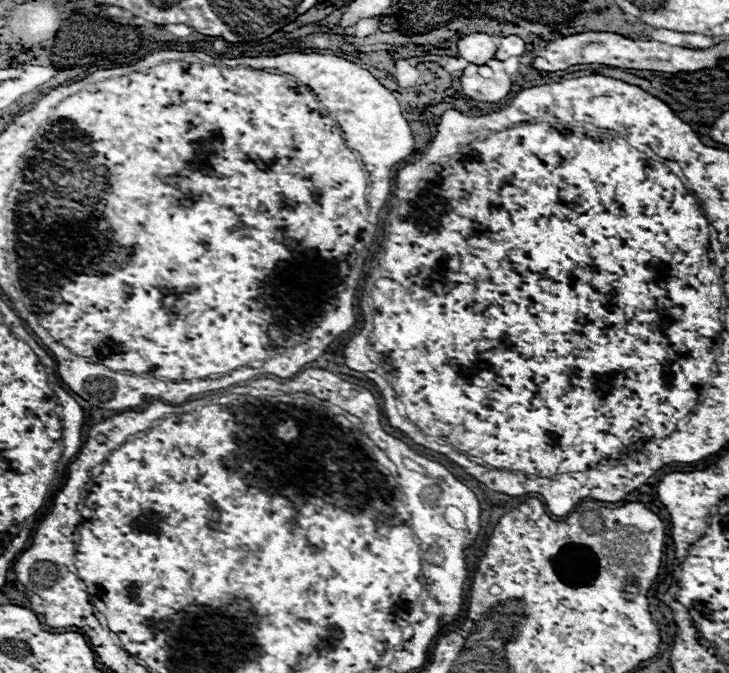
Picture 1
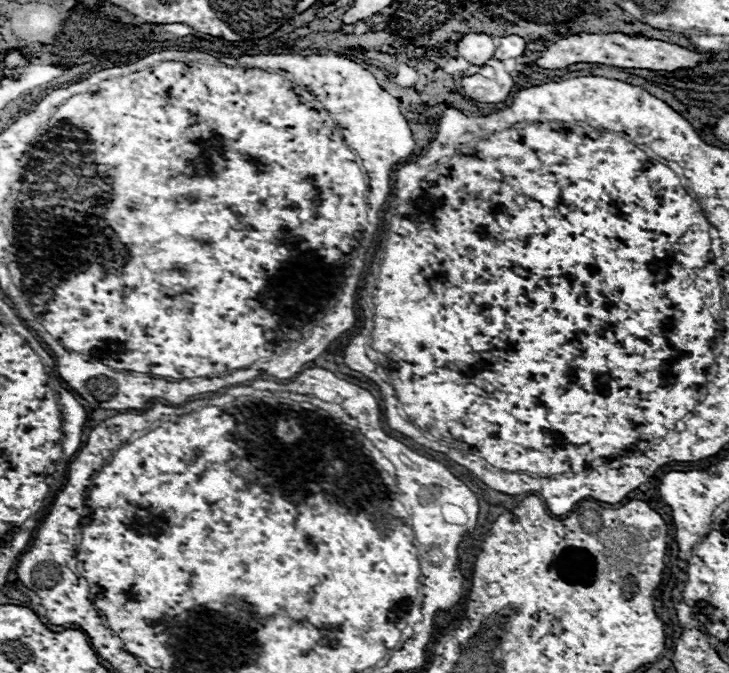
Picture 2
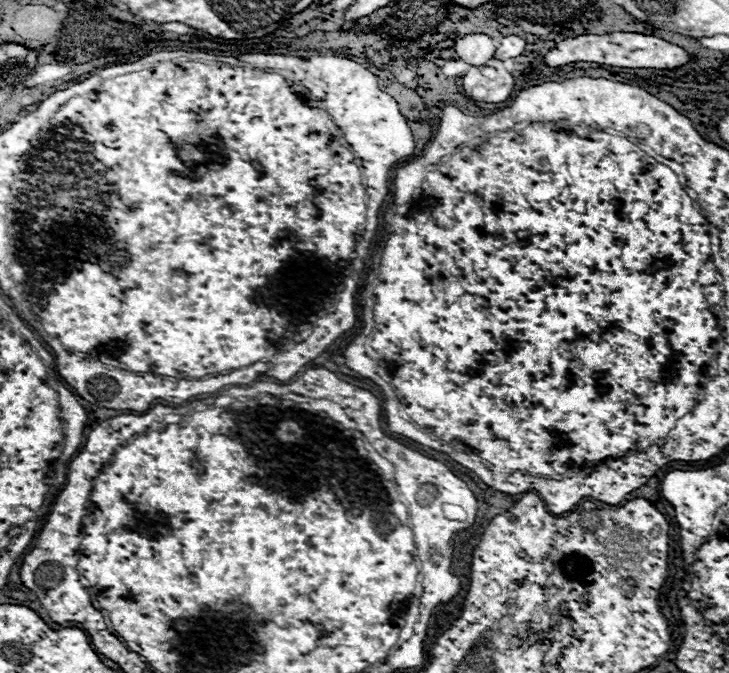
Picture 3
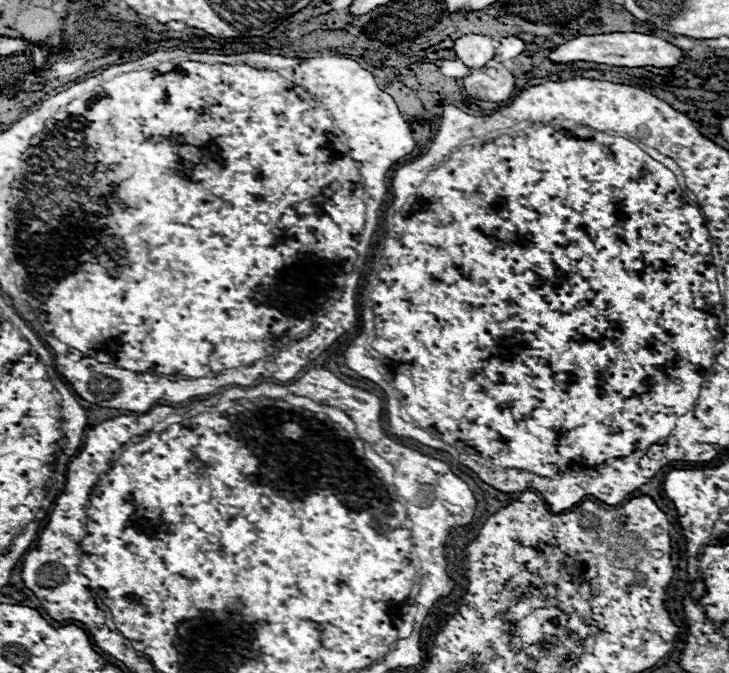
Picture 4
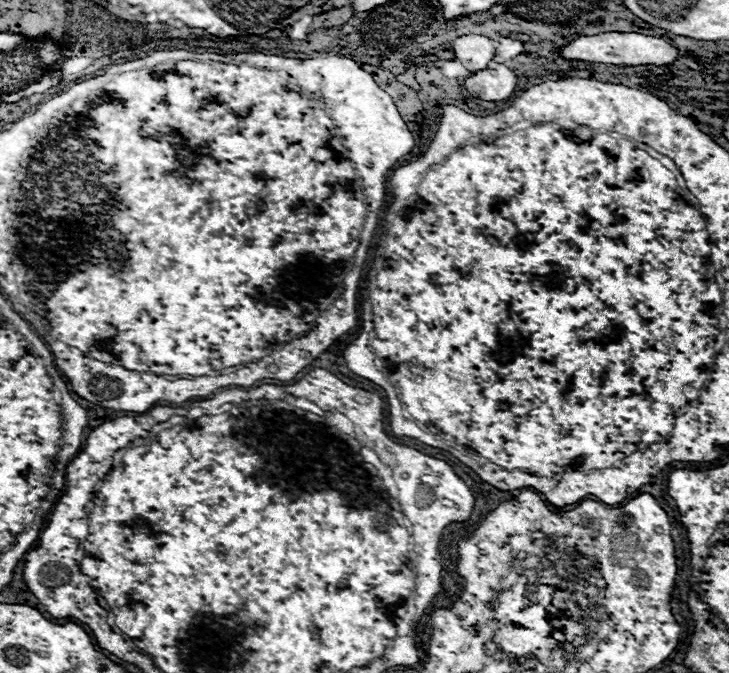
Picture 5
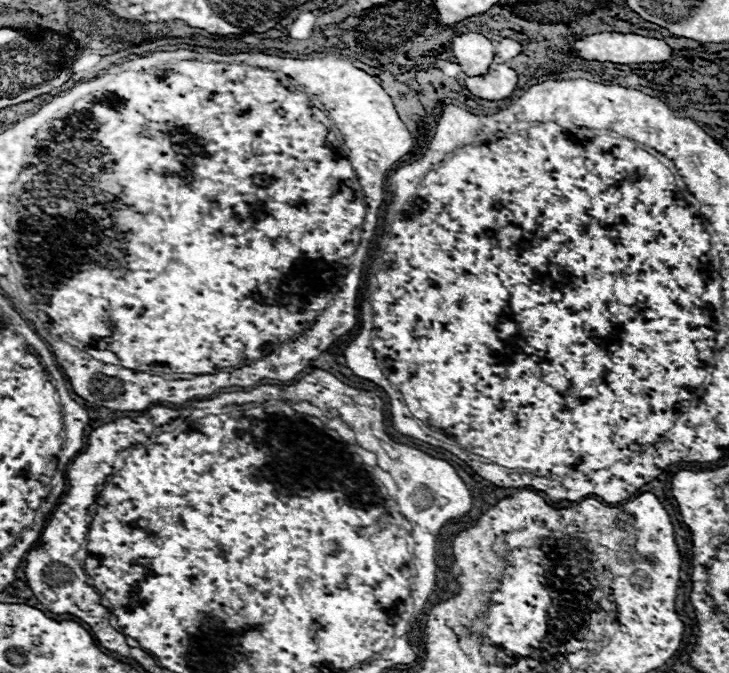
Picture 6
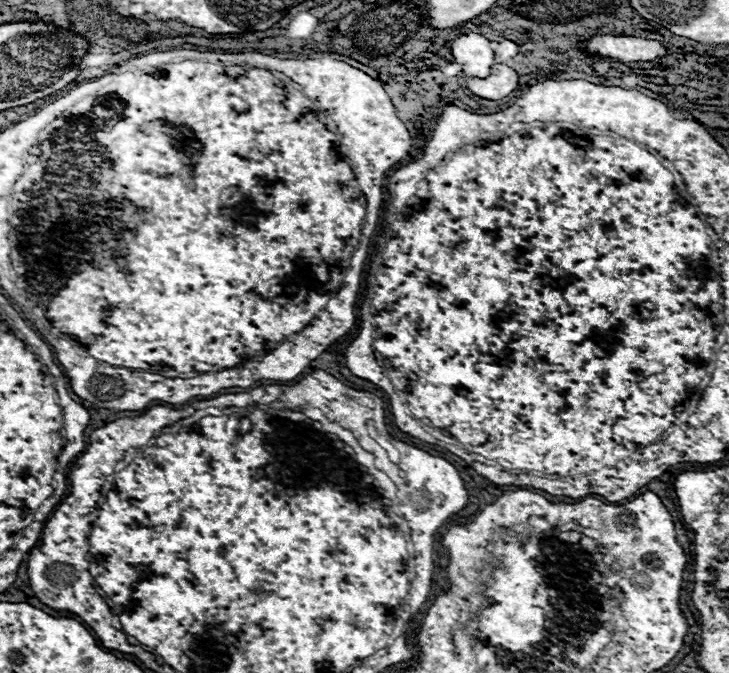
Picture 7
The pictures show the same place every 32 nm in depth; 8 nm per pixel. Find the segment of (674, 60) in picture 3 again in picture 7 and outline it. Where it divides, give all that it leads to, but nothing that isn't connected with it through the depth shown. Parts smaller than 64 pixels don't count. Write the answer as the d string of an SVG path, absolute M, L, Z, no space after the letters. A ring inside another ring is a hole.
M592 36L586 42L588 52L598 52L602 58L616 58L622 62L654 60L664 52L664 46L654 40L642 40L636 36Z

